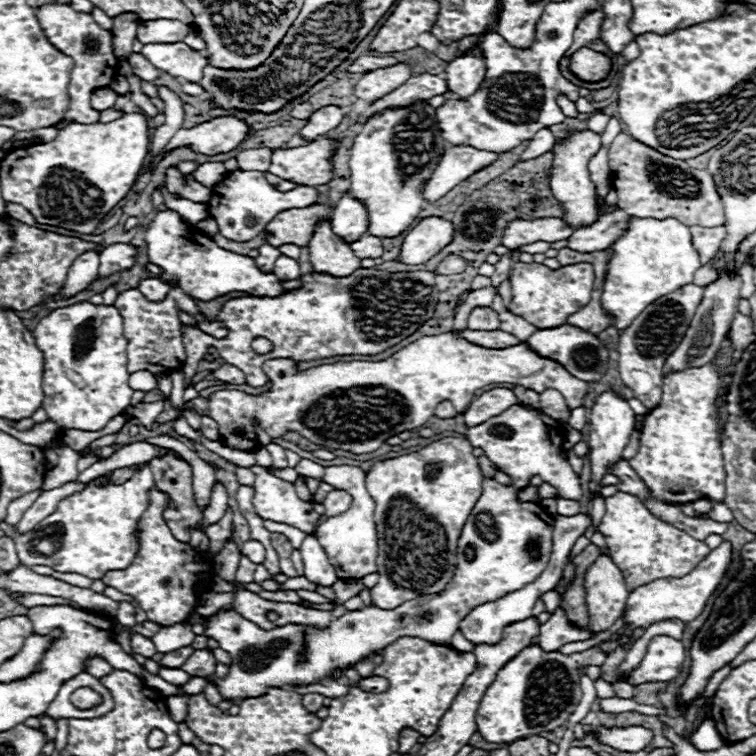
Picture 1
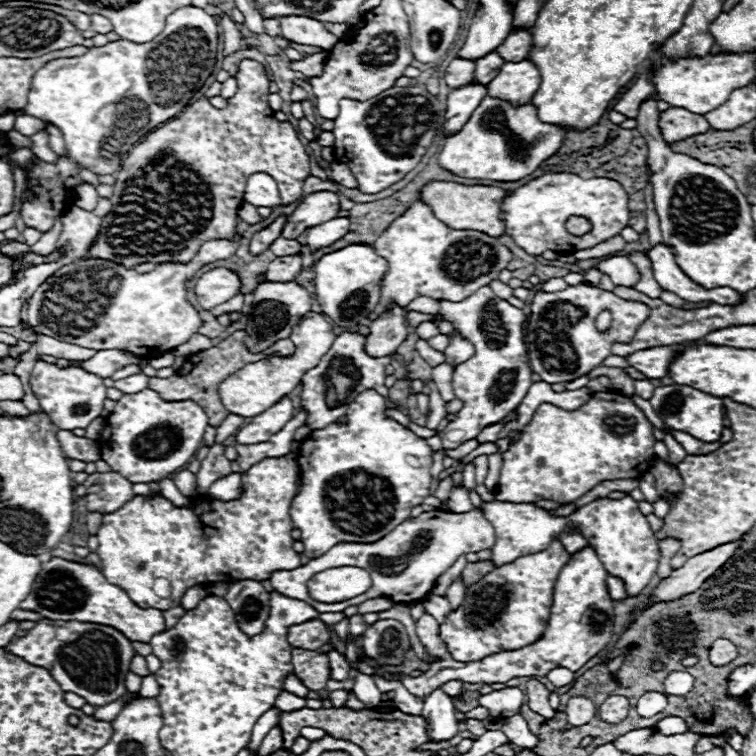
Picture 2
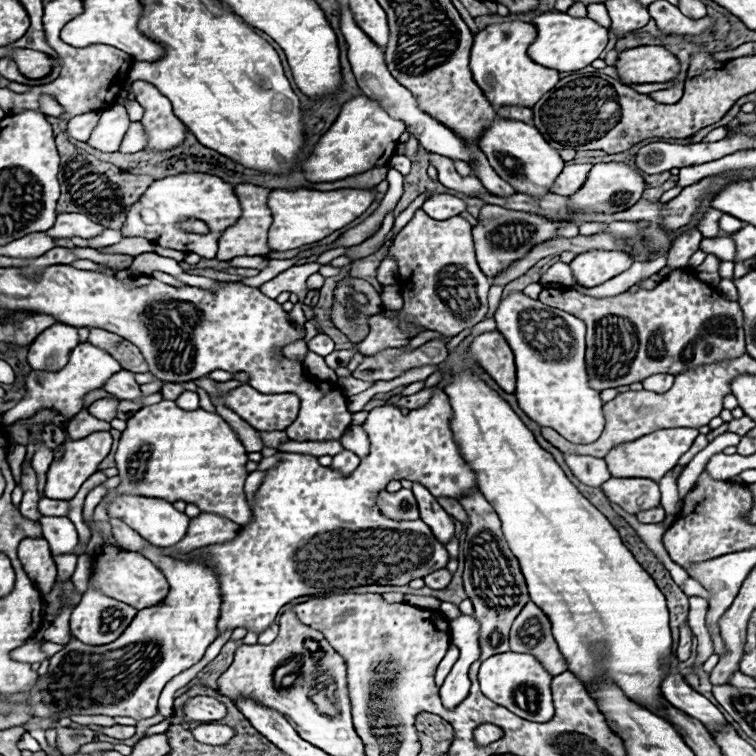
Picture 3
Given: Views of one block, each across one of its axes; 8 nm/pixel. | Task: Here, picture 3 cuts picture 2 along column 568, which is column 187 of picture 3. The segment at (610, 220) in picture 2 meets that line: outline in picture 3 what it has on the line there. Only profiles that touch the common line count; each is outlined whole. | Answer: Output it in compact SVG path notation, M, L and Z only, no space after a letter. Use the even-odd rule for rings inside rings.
M176 174L162 180L156 180L146 194L134 204L128 212L128 220L122 226L122 232L126 236L142 236L148 238L164 248L174 248L182 252L196 252L202 258L214 258L218 248L218 238L222 232L236 224L240 218L242 208L238 198L234 196L234 186L224 182L218 176L210 174ZM178 218L198 218L206 222L208 234L188 234L176 228Z

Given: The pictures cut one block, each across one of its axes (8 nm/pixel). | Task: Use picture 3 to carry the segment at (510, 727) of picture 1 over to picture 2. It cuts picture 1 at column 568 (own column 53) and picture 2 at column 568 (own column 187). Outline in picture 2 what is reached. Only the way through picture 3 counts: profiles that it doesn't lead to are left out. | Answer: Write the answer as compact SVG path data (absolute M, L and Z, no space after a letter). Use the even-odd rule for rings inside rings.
M588 546L568 560L568 564L560 570L556 586L554 586L554 604L552 614L548 620L548 626L544 630L544 636L536 640L530 646L518 648L518 650L504 650L498 654L490 654L484 660L478 662L456 662L446 652L444 642L436 636L438 622L430 614L424 614L416 620L416 632L418 638L426 648L431 657L440 658L438 662L432 662L429 670L422 676L402 676L400 682L406 686L406 690L418 698L428 696L436 684L444 684L448 680L462 680L468 684L504 684L512 678L522 676L546 676L554 668L568 668L572 672L580 670L590 658L594 658L600 650L604 650L610 644L612 636L612 620L614 620L614 602L608 596L606 590L606 578L608 572L604 570L602 562L598 560L596 552Z

